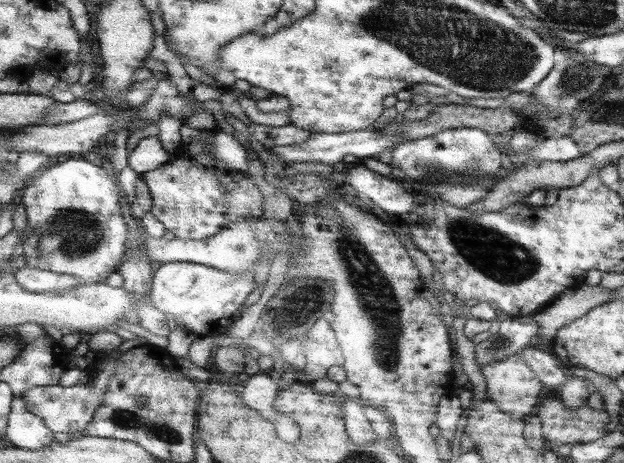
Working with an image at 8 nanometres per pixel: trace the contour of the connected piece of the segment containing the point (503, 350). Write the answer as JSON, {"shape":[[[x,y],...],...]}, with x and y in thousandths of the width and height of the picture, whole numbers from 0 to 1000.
{"shape":[[[821,685],[800,687],[800,711],[793,721],[785,721],[779,734],[769,737],[761,743],[761,773],[763,788],[766,793],[776,793],[776,788],[788,788],[795,780],[804,780],[809,771],[830,762],[835,754],[849,749],[853,741],[857,741],[857,728],[861,728],[862,700],[851,691],[846,698],[833,698],[830,689]]]}

